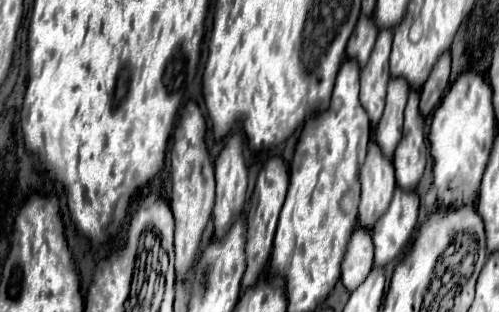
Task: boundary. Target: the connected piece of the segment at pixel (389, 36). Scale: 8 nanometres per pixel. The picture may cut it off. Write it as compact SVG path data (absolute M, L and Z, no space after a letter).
M381 29L373 55L369 63L361 69L361 103L369 113L373 129L377 127L385 109L391 43L393 43L393 29Z

